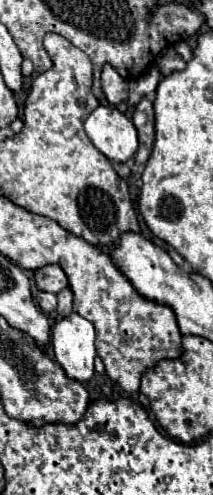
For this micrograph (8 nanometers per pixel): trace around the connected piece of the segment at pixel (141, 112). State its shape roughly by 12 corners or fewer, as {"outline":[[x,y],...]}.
{"outline":[[143,98],[131,114],[139,134],[135,164],[145,164],[153,150],[153,104]]}

